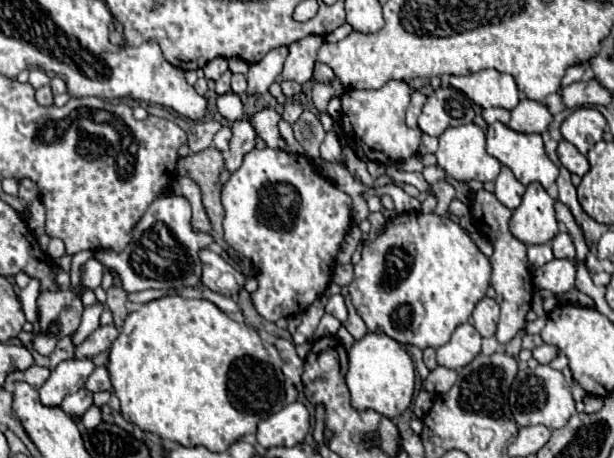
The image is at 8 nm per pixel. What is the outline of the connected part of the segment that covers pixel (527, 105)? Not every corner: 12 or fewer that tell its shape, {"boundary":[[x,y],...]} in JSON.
{"boundary":[[522,99],[508,125],[522,133],[544,133],[552,113],[544,103]]}

